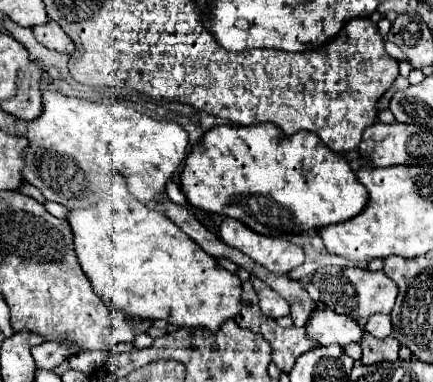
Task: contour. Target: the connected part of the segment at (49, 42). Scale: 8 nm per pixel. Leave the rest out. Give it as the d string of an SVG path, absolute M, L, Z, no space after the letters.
M48 19L46 25L36 25L36 27L32 27L32 31L34 31L34 37L36 37L42 45L46 45L48 49L56 49L56 51L62 51L62 53L72 53L72 51L74 51L72 39L70 39L70 37L62 31L62 27L60 27L56 21L52 21L52 19Z

